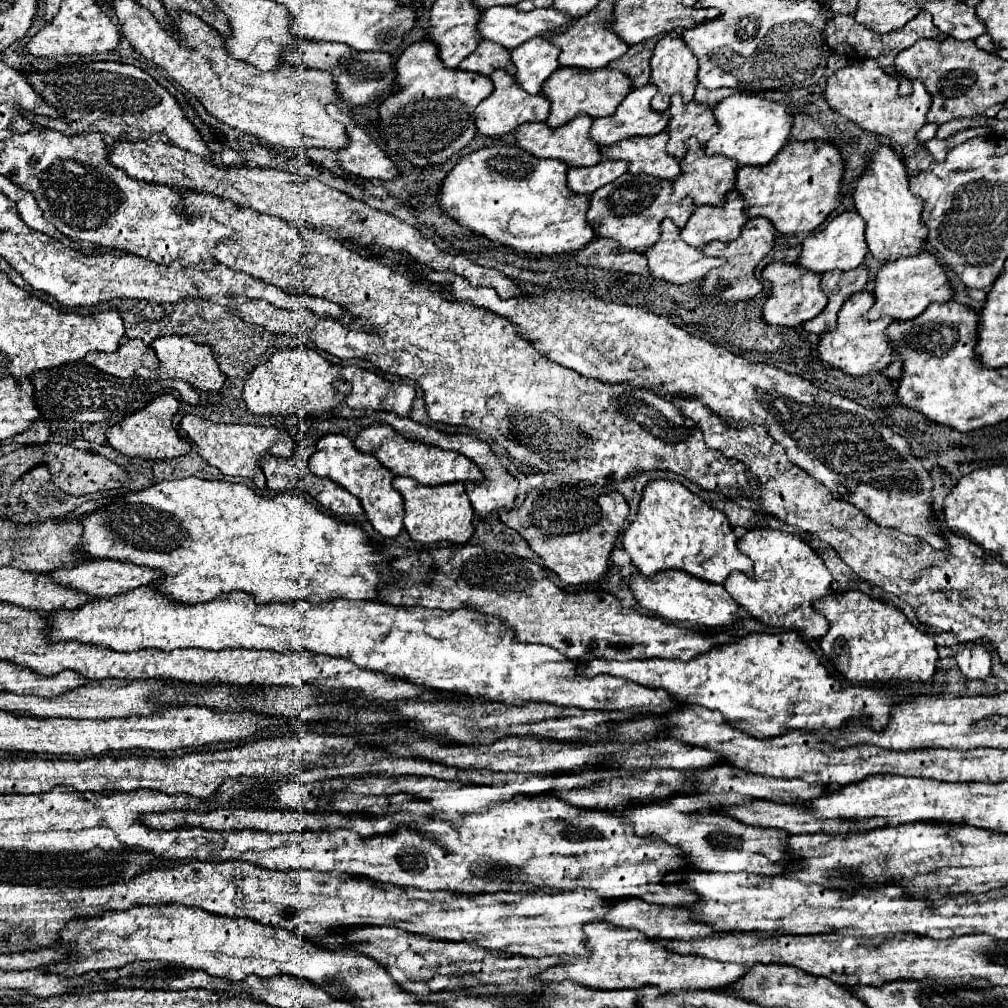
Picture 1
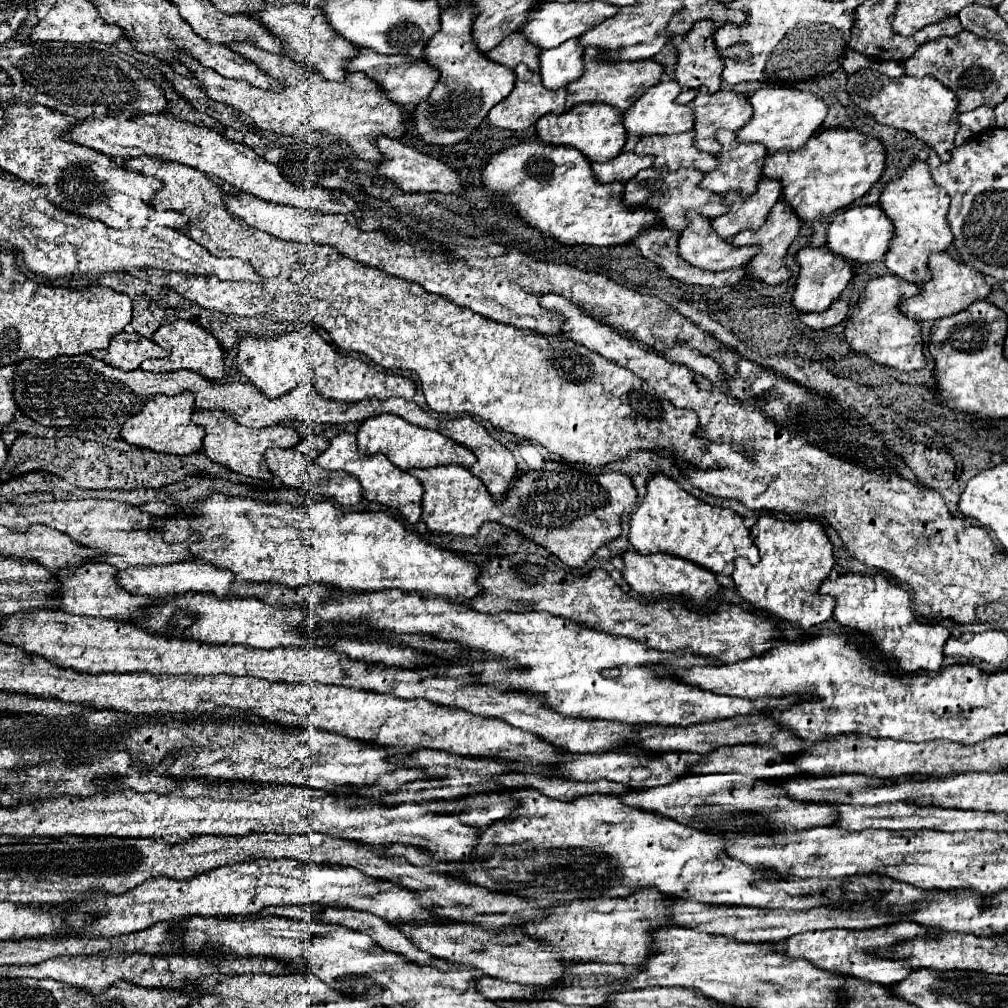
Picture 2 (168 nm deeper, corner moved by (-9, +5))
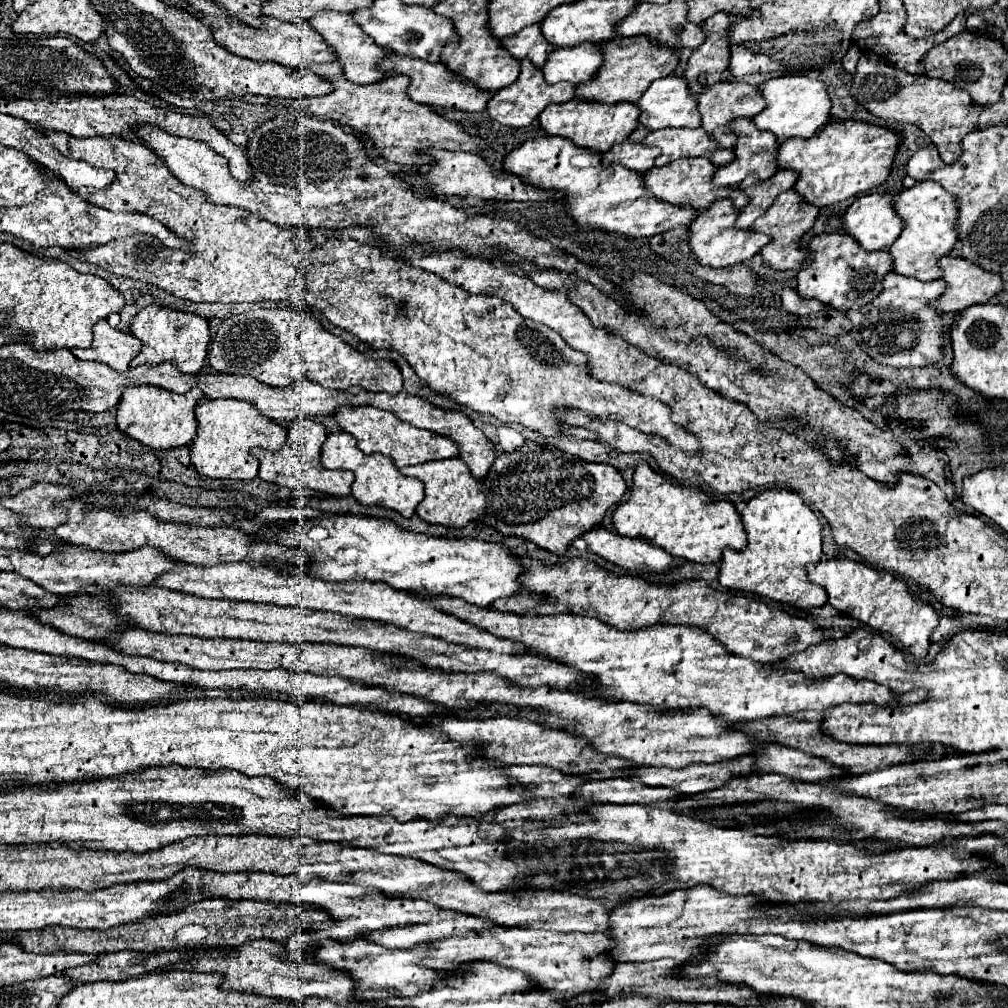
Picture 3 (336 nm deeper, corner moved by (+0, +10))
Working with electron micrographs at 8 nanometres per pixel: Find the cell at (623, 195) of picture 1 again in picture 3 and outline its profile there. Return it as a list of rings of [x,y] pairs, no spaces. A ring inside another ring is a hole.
[[[682,158],[682,160],[672,160],[668,166],[662,168],[652,168],[650,172],[644,172],[644,186],[662,202],[670,202],[674,206],[686,206],[690,204],[696,212],[702,212],[702,208],[710,206],[710,202],[716,200],[714,186],[710,184],[714,166],[708,158]]]

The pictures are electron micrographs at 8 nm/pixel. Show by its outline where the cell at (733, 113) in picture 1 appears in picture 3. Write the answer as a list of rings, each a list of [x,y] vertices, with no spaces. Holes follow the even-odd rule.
[[[788,74],[780,78],[770,78],[760,86],[762,98],[766,100],[766,108],[752,118],[752,122],[760,130],[772,132],[780,142],[786,138],[810,138],[818,128],[822,128],[830,120],[830,98],[826,94],[826,86],[820,80],[812,80],[804,74]]]

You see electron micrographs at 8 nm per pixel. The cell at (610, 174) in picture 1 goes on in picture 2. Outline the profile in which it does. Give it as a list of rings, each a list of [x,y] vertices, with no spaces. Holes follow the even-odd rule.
[[[619,153],[615,159],[607,163],[593,163],[593,171],[599,181],[613,183],[613,181],[629,181],[633,179],[641,169],[647,169],[653,165],[653,157],[639,157],[635,153]]]

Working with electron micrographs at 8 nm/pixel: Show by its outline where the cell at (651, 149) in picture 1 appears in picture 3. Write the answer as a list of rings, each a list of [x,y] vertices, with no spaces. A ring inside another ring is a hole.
[[[666,128],[666,130],[652,130],[642,144],[648,146],[658,146],[662,154],[670,156],[672,160],[676,158],[696,158],[696,156],[706,156],[716,168],[728,164],[734,158],[732,150],[718,148],[712,140],[710,134],[706,134],[702,128]]]

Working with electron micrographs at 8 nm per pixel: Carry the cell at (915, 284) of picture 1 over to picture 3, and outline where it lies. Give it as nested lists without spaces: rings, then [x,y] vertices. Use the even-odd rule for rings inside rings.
[[[944,256],[938,260],[938,268],[942,268],[946,292],[932,300],[930,306],[940,312],[958,312],[972,304],[986,304],[1002,290],[1002,278],[998,274],[984,272],[964,258]]]

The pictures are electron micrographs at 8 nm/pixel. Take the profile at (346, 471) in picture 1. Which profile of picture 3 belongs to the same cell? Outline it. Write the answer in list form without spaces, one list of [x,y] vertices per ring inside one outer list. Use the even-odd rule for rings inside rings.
[[[336,432],[326,438],[322,446],[322,464],[330,470],[340,468],[354,472],[356,480],[354,480],[352,496],[362,504],[386,506],[390,510],[400,512],[404,518],[410,518],[416,506],[420,504],[420,500],[424,498],[424,484],[418,478],[408,478],[400,474],[400,470],[392,464],[392,460],[382,454],[364,454],[362,450],[358,450],[356,440],[346,432]]]

